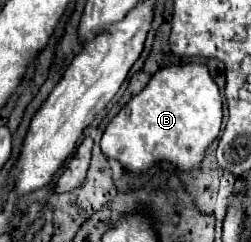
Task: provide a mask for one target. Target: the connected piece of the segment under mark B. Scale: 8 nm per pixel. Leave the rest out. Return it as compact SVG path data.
M204 63L172 65L156 71L148 85L134 95L108 123L100 147L132 173L146 171L152 163L164 159L178 165L180 171L196 167L206 147L218 137L222 121L222 95Z

